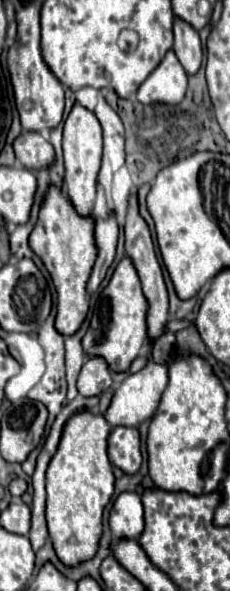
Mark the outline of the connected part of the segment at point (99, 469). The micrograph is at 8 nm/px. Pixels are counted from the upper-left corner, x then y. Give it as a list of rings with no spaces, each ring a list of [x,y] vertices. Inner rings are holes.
[[[91,410],[75,412],[63,426],[55,456],[47,468],[47,526],[55,552],[63,564],[75,566],[97,552],[103,510],[113,496],[113,464],[107,452],[111,426],[103,414]]]

